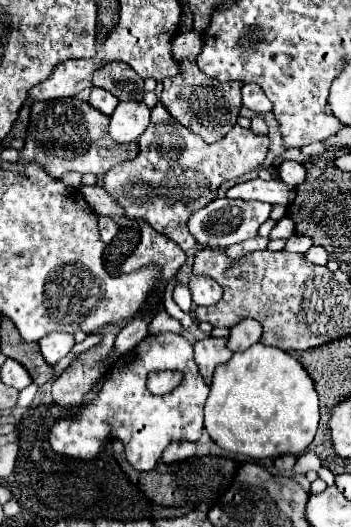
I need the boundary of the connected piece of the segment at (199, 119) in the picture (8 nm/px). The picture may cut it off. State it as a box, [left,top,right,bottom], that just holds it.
[161,30,243,144]

